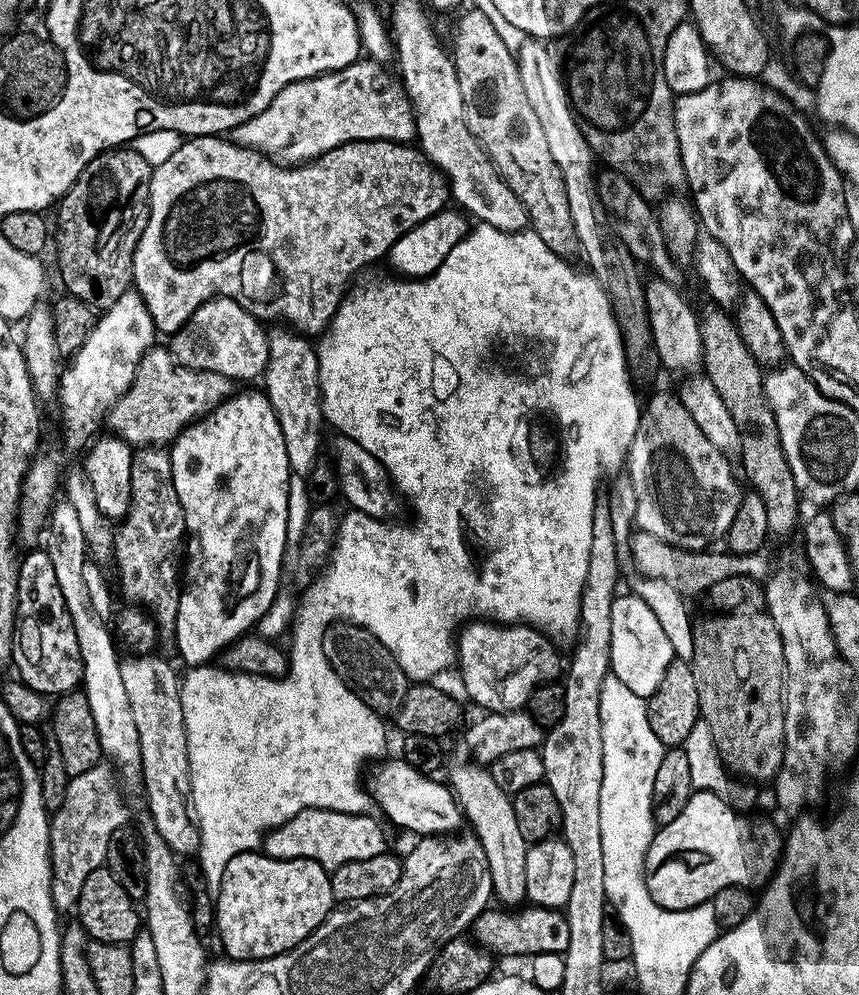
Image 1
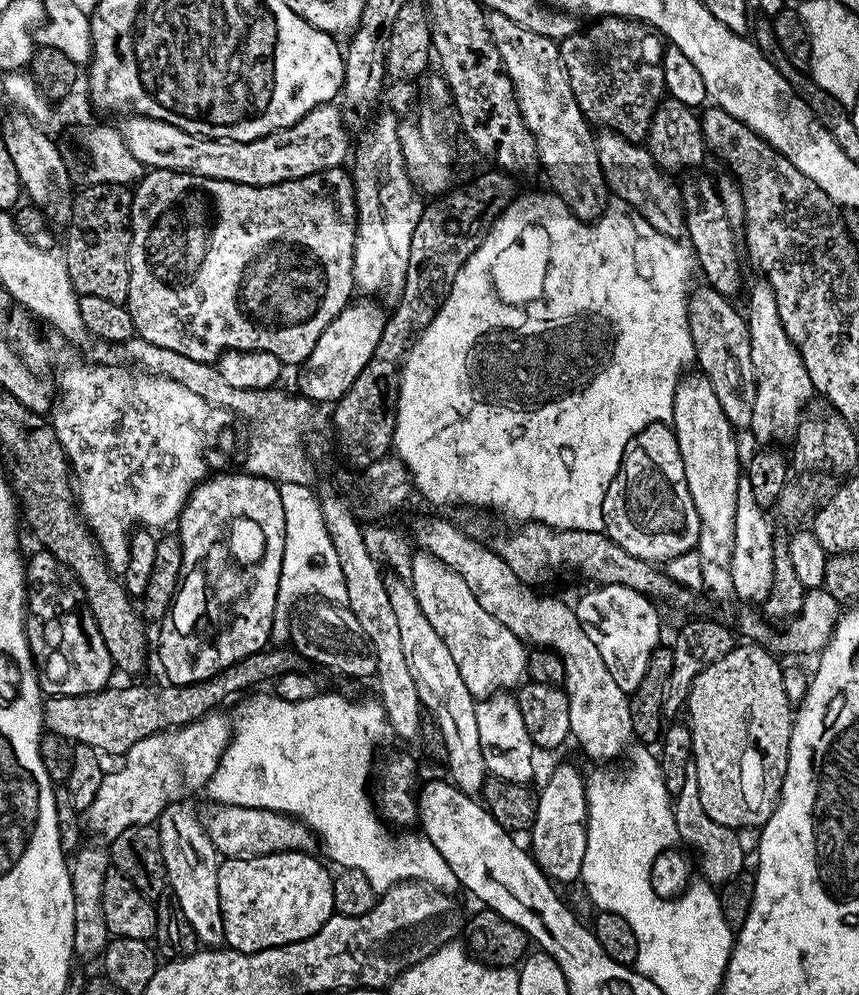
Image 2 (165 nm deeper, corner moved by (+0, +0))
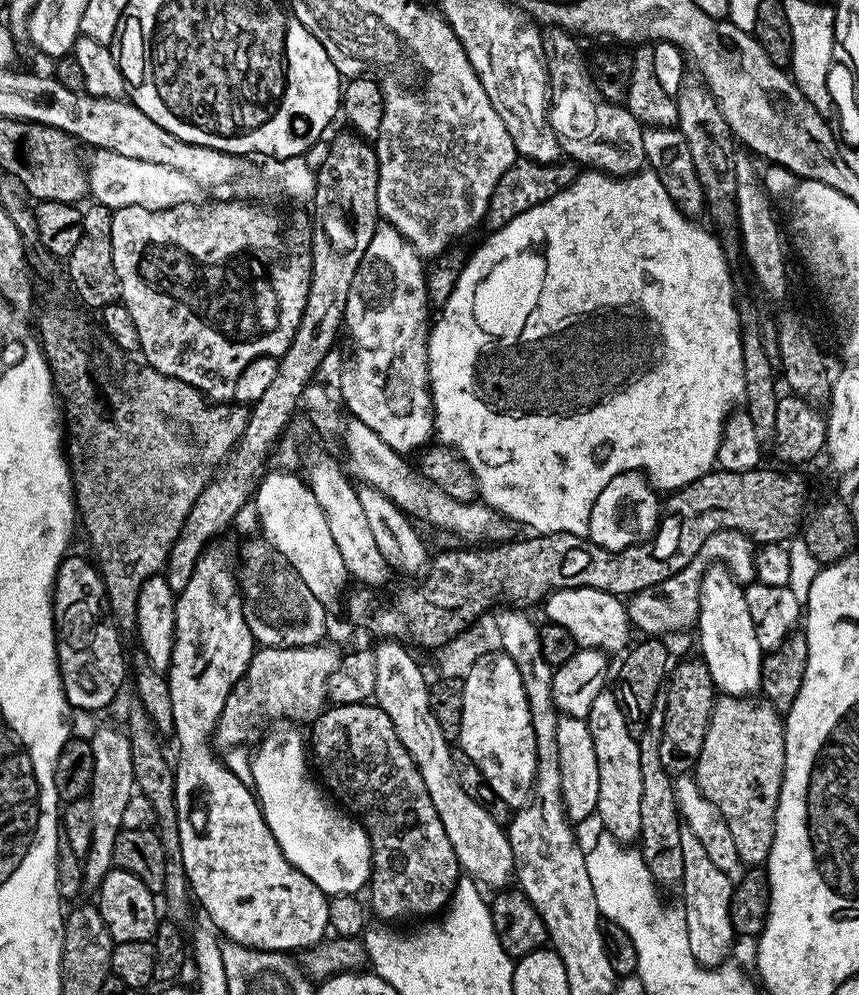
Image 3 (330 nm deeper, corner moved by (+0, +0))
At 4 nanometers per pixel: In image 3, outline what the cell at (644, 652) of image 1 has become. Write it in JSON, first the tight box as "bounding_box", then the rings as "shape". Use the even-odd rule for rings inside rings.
{"bounding_box":[542,588,629,654],"shape":[[[558,588],[548,593],[542,609],[549,621],[570,630],[580,648],[596,648],[607,654],[623,653],[629,647],[628,610],[619,596],[593,588]]]}

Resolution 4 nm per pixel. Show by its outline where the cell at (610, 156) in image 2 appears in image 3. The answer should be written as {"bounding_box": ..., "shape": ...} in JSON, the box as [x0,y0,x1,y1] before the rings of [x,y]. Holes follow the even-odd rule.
{"bounding_box":[542,28,645,176],"shape":[[[549,28],[542,36],[550,89],[548,121],[558,138],[561,153],[610,176],[631,176],[641,171],[645,163],[644,128],[623,103],[607,100],[598,91],[589,69],[587,72],[580,61],[580,48],[576,44],[579,44],[577,37],[560,28]]]}

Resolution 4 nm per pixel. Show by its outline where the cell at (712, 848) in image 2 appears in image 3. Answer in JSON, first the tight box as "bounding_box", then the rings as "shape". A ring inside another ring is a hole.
{"bounding_box":[682,831,734,969],"shape":[[[682,831],[682,878],[684,883],[684,917],[690,934],[690,950],[702,968],[716,969],[729,959],[728,951],[732,948],[734,933],[730,922],[730,898],[734,882],[709,858],[702,842],[693,832]]]}

